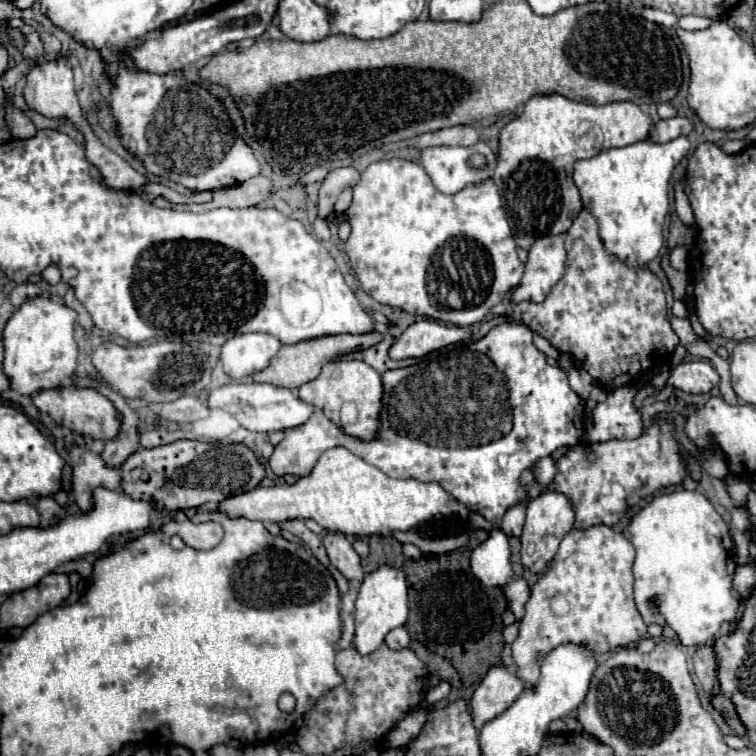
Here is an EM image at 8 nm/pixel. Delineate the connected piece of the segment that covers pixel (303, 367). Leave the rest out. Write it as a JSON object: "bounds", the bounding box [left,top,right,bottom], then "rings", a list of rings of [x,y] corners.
{"bounds":[254,330,382,388],"rings":[[[378,330],[374,332],[366,332],[366,334],[336,334],[336,336],[320,336],[316,340],[302,340],[300,344],[292,344],[292,346],[282,346],[280,352],[272,358],[270,366],[258,374],[254,374],[254,382],[268,382],[274,386],[284,386],[284,388],[296,388],[302,386],[310,380],[314,380],[322,366],[346,356],[350,352],[358,352],[364,348],[370,348],[374,344],[378,344],[382,340],[382,334]]]}

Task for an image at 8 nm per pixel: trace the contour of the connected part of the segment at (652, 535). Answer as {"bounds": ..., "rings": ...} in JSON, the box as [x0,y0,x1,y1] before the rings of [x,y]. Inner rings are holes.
{"bounds":[624,490,738,646],"rings":[[[674,490],[670,494],[654,496],[646,508],[632,516],[630,524],[624,528],[624,536],[636,548],[634,600],[646,624],[670,626],[678,634],[682,646],[700,646],[714,638],[722,622],[732,622],[736,618],[738,600],[732,598],[732,574],[736,568],[734,542],[728,524],[700,492]],[[652,600],[658,604],[658,612],[652,610]]]}

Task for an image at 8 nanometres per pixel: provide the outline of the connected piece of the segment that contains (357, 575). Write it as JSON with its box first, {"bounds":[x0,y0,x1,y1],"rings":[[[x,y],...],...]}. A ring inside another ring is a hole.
{"bounds":[324,532,364,582],"rings":[[[328,532],[324,536],[324,546],[326,546],[326,552],[328,552],[332,566],[338,568],[340,574],[348,582],[362,582],[364,572],[362,572],[362,566],[360,566],[360,556],[352,548],[352,542],[344,534]]]}

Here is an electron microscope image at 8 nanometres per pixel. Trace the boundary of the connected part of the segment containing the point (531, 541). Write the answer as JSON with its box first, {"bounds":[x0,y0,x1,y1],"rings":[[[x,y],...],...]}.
{"bounds":[520,492,574,574],"rings":[[[542,492],[538,498],[528,502],[526,522],[524,522],[524,530],[522,530],[522,536],[520,536],[520,542],[522,542],[520,558],[522,558],[524,568],[528,568],[532,574],[544,572],[548,562],[558,552],[560,540],[572,530],[572,524],[574,524],[574,510],[572,510],[572,506],[570,506],[570,502],[564,494]]]}

